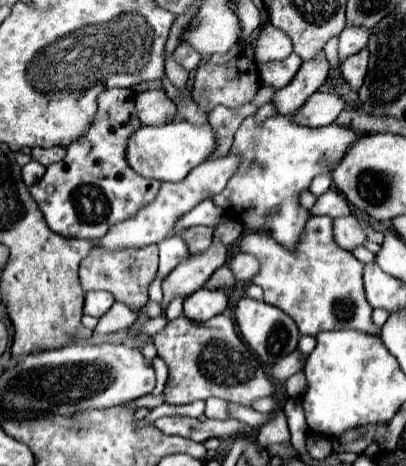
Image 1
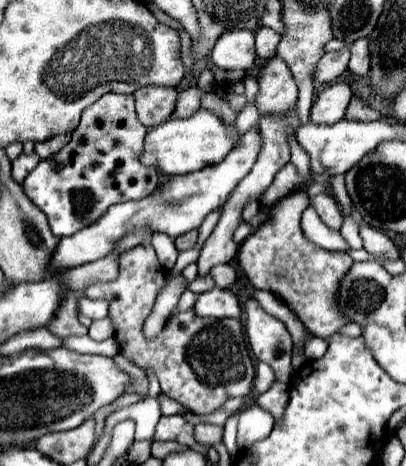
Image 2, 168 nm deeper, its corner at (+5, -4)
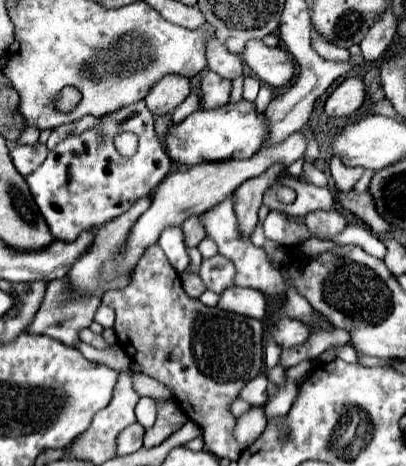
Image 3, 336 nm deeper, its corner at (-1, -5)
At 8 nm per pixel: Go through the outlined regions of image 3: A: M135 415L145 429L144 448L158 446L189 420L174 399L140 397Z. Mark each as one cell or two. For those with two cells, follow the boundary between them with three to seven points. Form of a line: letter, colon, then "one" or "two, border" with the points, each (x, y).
A: two, border (155, 399), (156, 417), (151, 426), (145, 429)

